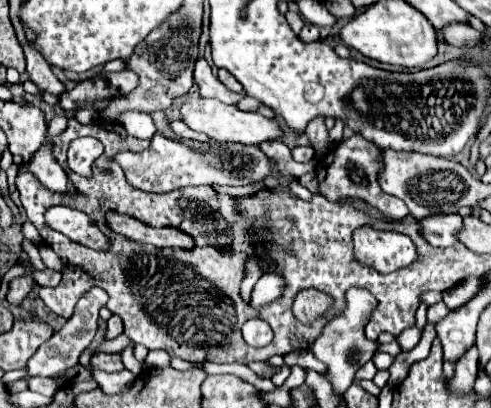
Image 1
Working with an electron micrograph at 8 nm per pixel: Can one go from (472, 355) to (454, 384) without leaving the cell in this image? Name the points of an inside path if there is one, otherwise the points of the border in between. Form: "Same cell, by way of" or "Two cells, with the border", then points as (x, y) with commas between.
Same cell, by way of (462, 369)

